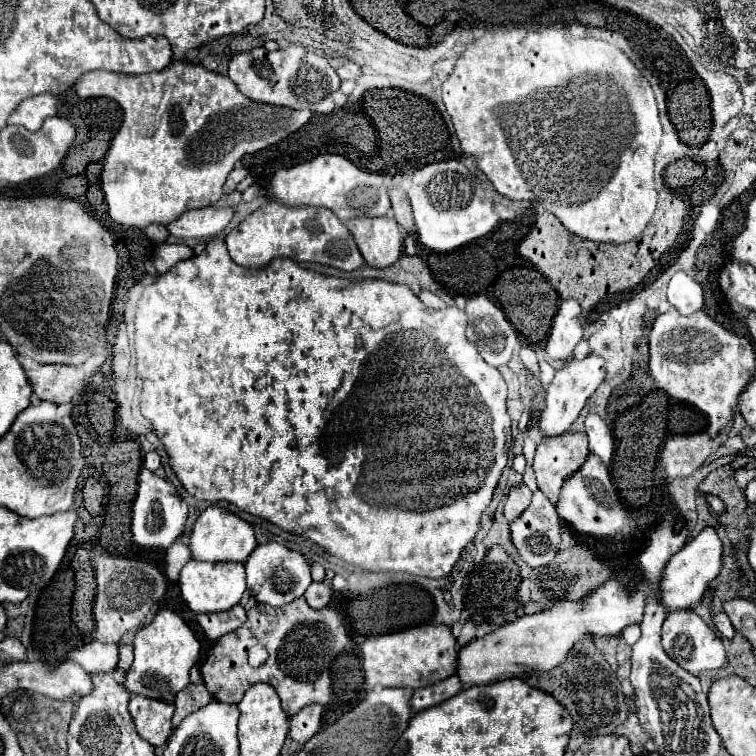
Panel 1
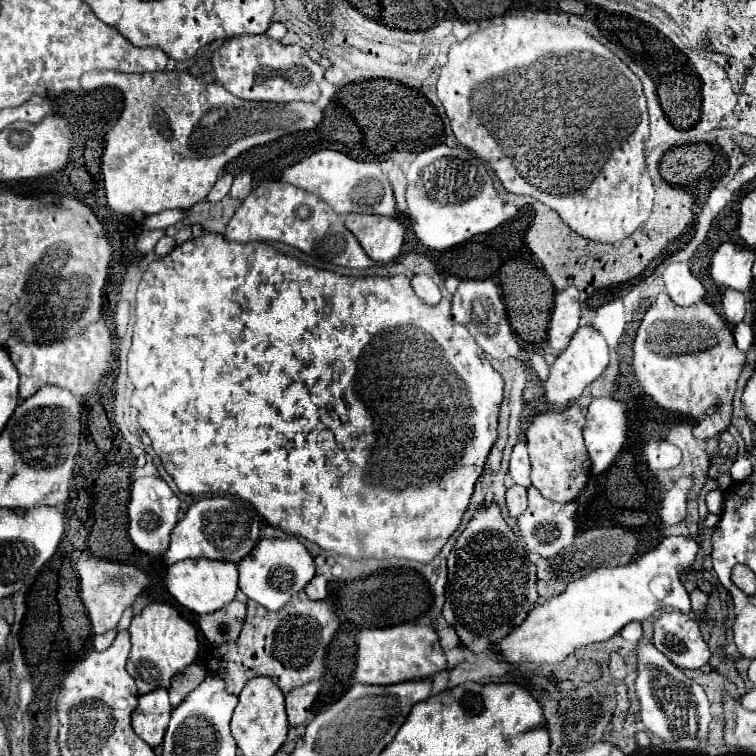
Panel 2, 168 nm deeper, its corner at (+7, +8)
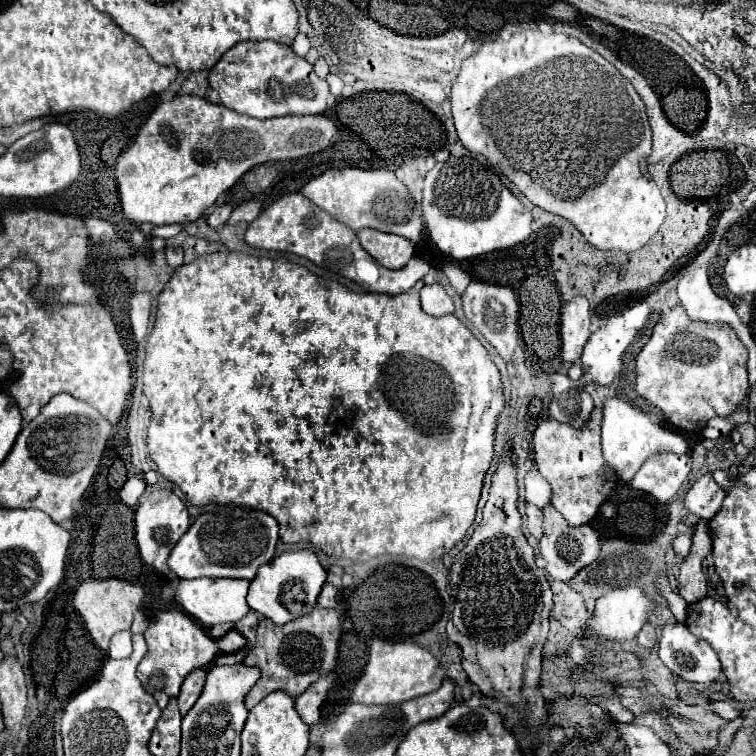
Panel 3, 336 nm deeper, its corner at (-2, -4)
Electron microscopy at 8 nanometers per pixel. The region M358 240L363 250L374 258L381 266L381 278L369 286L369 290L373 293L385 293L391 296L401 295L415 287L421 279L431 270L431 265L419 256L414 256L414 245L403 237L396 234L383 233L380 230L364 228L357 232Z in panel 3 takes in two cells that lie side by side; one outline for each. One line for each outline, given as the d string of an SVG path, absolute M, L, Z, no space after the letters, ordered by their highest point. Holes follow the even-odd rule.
M364 228L357 232L363 250L381 266L390 270L404 268L414 256L414 245L396 234Z
M412 256L408 264L399 270L383 268L381 278L369 286L373 293L385 293L391 296L401 295L415 287L431 270L431 265L419 256Z

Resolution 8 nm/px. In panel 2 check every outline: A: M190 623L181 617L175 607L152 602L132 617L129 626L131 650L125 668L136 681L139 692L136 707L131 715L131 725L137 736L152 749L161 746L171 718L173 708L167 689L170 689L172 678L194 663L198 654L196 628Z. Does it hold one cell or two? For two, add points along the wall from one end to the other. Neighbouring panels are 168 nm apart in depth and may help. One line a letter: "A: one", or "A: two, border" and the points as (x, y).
A: two, border (166, 689), (158, 687), (148, 693), (139, 695)

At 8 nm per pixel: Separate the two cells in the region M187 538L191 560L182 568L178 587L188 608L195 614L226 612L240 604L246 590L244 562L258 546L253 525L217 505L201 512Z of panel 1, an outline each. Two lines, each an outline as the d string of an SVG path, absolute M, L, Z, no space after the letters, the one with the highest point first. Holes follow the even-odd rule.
M214 504L201 512L192 528L186 542L191 559L196 561L244 563L258 546L253 525Z
M191 559L182 568L177 583L183 600L195 614L226 612L240 604L246 590L245 565L235 562L207 563Z

